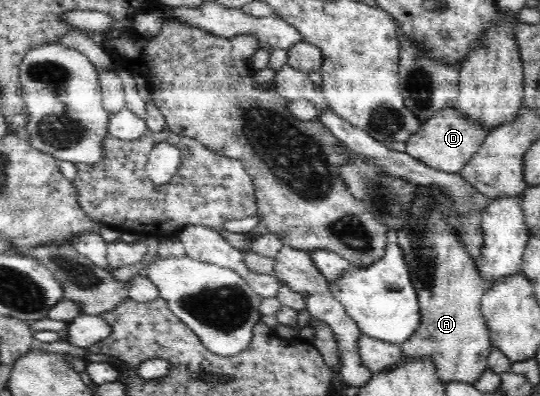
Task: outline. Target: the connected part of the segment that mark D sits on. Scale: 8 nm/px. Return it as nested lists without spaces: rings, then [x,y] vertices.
[[[446,107],[433,116],[405,142],[405,152],[430,167],[458,174],[478,151],[489,131],[480,123],[467,119],[458,108]]]

